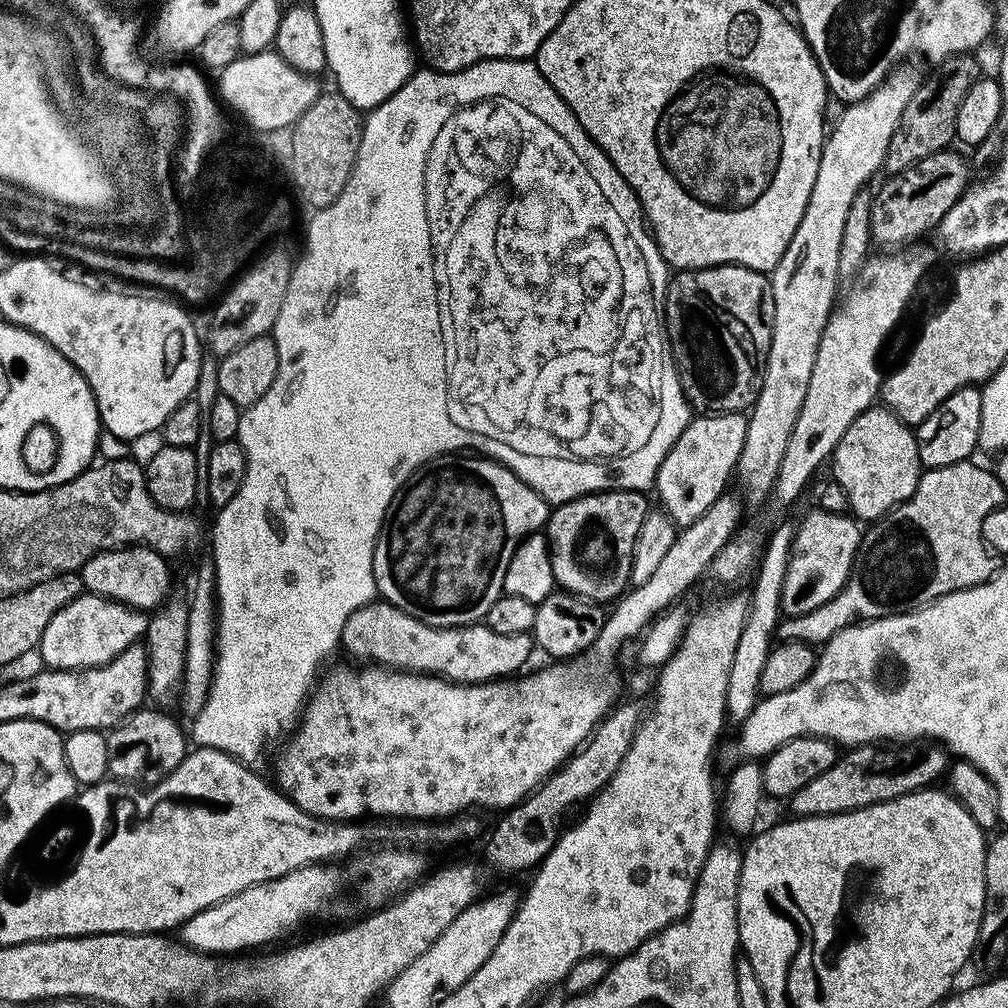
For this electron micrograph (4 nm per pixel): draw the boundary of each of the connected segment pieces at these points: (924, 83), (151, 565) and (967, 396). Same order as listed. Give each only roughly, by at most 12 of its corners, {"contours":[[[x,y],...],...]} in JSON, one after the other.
{"contours":[[[975,55],[935,65],[890,138],[899,174],[956,140],[962,98],[981,79]],[[133,546],[80,567],[85,593],[155,610],[173,587],[169,561]],[[954,390],[915,425],[925,469],[972,460],[982,391]]]}

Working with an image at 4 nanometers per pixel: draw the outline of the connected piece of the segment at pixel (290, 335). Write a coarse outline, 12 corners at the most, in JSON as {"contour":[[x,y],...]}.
{"contour":[[531,59],[413,71],[311,213],[215,513],[193,745],[300,723],[465,450],[644,492],[638,198]]}

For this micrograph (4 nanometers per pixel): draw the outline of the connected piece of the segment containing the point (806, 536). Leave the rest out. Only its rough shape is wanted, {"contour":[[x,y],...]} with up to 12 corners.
{"contour":[[815,511],[796,524],[785,617],[810,614],[848,581],[862,528]]}

